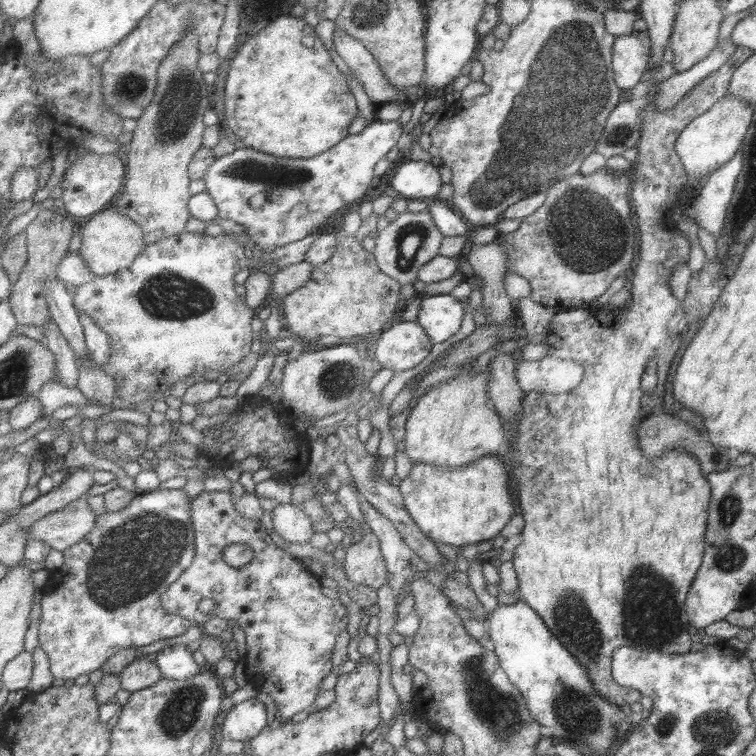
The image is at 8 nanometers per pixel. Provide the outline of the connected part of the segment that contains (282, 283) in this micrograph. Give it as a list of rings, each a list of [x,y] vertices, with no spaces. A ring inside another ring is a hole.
[[[306,260],[289,266],[288,268],[274,271],[274,290],[281,299],[290,296],[299,288],[302,288],[314,277],[316,264]]]

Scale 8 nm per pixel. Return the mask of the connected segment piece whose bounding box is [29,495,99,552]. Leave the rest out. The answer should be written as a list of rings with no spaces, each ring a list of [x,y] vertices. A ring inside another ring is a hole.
[[[84,495],[56,514],[36,521],[30,527],[29,542],[43,541],[53,550],[69,551],[76,544],[82,543],[96,528],[98,517],[88,503],[88,496]]]

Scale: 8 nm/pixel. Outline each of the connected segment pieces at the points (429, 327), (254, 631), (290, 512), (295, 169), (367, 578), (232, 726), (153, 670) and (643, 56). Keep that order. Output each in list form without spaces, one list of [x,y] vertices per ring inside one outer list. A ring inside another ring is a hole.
[[[449,294],[425,295],[417,321],[433,344],[444,342],[460,330],[466,305]]]
[[[204,492],[193,502],[193,518],[197,528],[197,560],[182,578],[165,592],[166,608],[174,614],[192,619],[201,627],[216,616],[237,620],[238,626],[247,634],[250,649],[245,656],[247,658],[244,658],[244,661],[248,661],[248,682],[256,684],[260,692],[267,693],[274,699],[277,712],[282,716],[281,720],[290,720],[316,704],[323,690],[324,680],[337,668],[334,660],[335,650],[340,634],[350,626],[350,610],[342,600],[324,594],[321,577],[312,573],[308,566],[304,566],[302,559],[282,549],[261,520],[246,518],[234,501],[232,492]],[[232,544],[246,544],[254,548],[254,562],[240,568],[230,565],[226,561],[225,551]],[[207,598],[214,599],[218,606],[210,613],[200,612],[200,602]]]
[[[282,503],[273,513],[274,528],[286,541],[308,543],[317,534],[313,517],[300,504]]]
[[[374,120],[362,134],[351,134],[338,146],[314,158],[282,158],[256,148],[242,146],[232,154],[218,158],[210,167],[204,178],[206,190],[214,196],[220,208],[220,217],[242,224],[246,234],[256,242],[258,248],[268,252],[268,249],[304,240],[318,231],[320,226],[322,228],[323,224],[334,214],[344,210],[348,204],[354,204],[360,199],[365,200],[366,192],[370,190],[372,180],[376,178],[378,161],[396,146],[402,132],[402,125],[397,120]]]
[[[363,530],[359,537],[347,544],[345,560],[348,579],[354,584],[380,588],[389,581],[389,569],[381,552],[380,538],[371,530]]]
[[[252,698],[236,704],[225,718],[223,734],[225,739],[246,742],[256,738],[270,724],[268,704]]]
[[[142,657],[122,673],[123,689],[138,692],[161,682],[164,677],[162,667],[154,657]]]
[[[635,35],[618,36],[613,44],[615,83],[622,89],[632,89],[651,65],[651,48]]]

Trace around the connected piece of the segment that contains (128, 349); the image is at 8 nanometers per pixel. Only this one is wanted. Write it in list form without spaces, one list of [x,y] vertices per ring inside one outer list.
[[[186,231],[149,245],[131,268],[97,277],[78,287],[76,306],[90,314],[112,336],[112,356],[102,368],[116,375],[118,396],[126,405],[138,407],[142,402],[165,401],[172,397],[172,386],[176,382],[210,370],[228,373],[255,349],[252,322],[258,310],[250,308],[246,298],[236,292],[236,276],[246,268],[255,268],[255,262],[248,258],[246,246],[234,235],[212,236]]]

